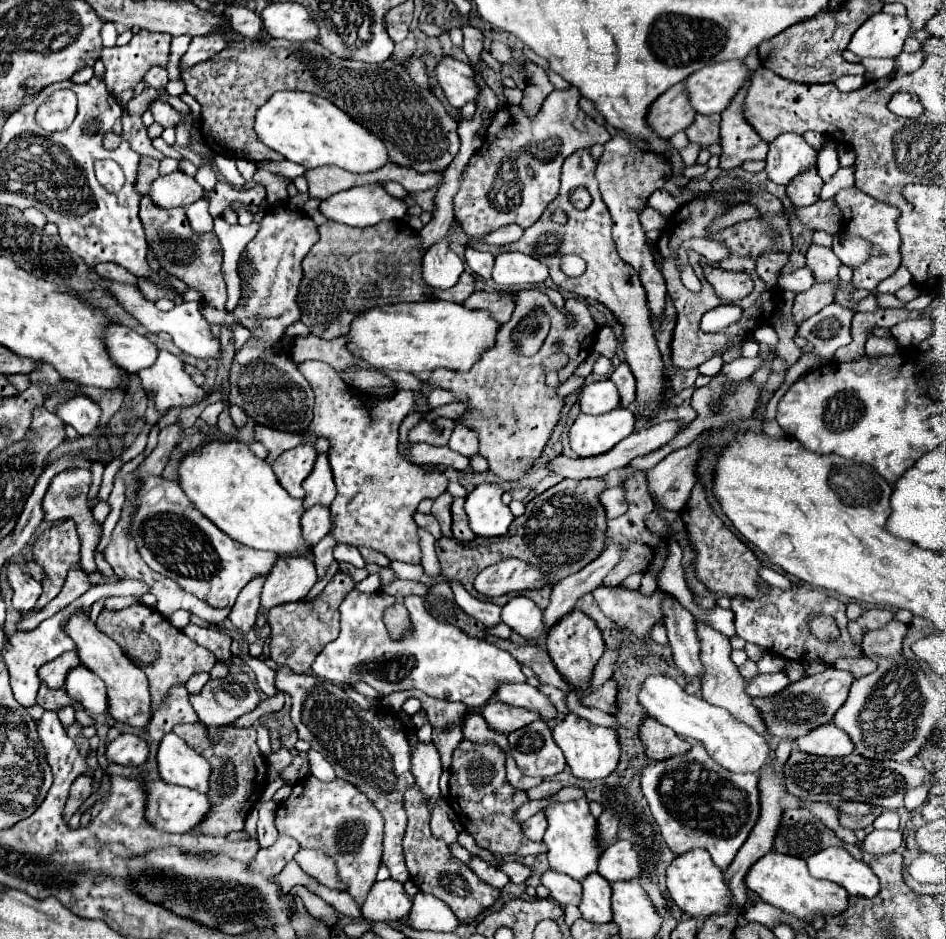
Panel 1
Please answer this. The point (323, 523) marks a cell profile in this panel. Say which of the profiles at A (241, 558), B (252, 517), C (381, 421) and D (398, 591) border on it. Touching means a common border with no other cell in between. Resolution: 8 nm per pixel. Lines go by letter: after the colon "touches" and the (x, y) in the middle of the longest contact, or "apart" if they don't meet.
A: apart
B: touches (301, 530)
C: touches (330, 518)
D: apart

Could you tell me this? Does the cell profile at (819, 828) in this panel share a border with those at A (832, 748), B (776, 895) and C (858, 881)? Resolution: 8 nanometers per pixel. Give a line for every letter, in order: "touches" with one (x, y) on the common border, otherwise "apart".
A: apart
B: touches (789, 854)
C: touches (836, 846)

